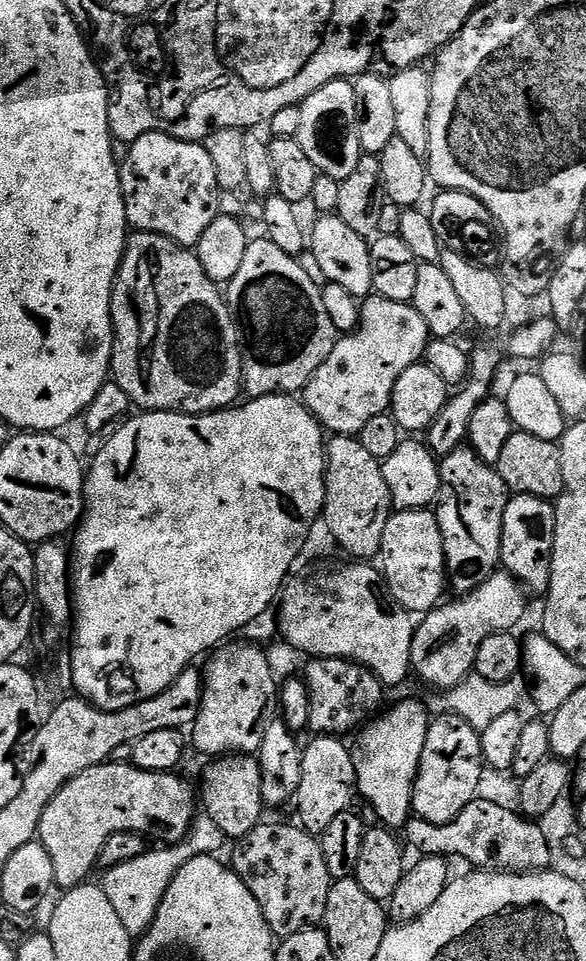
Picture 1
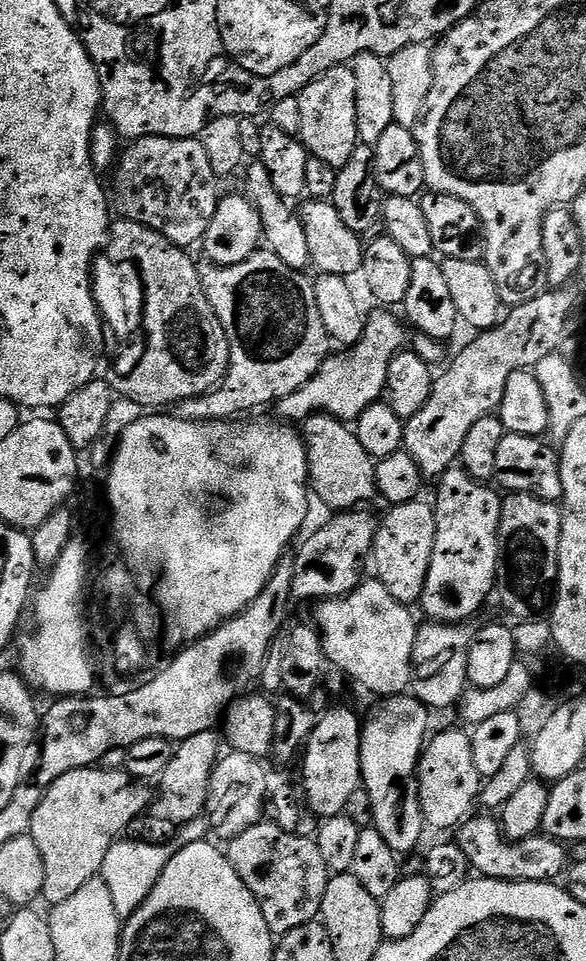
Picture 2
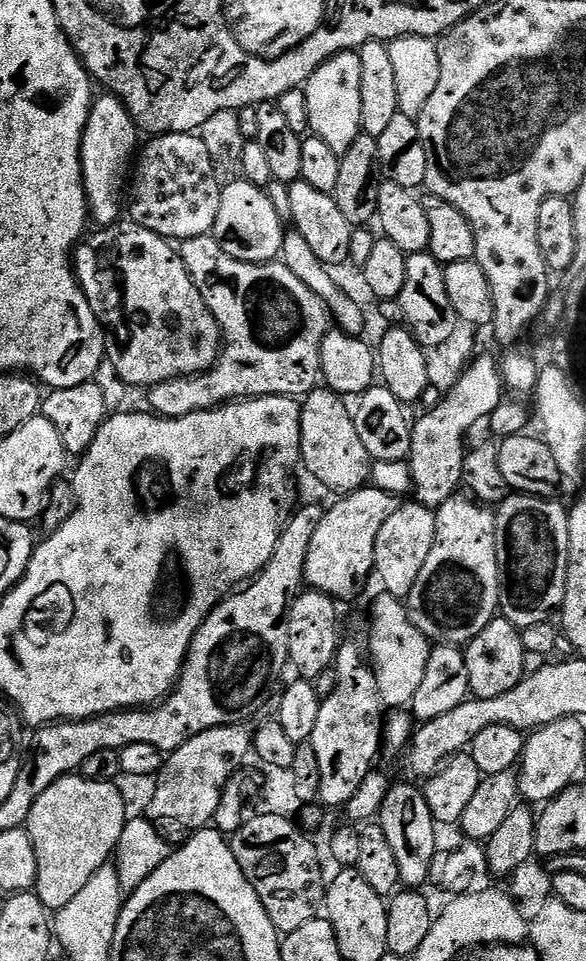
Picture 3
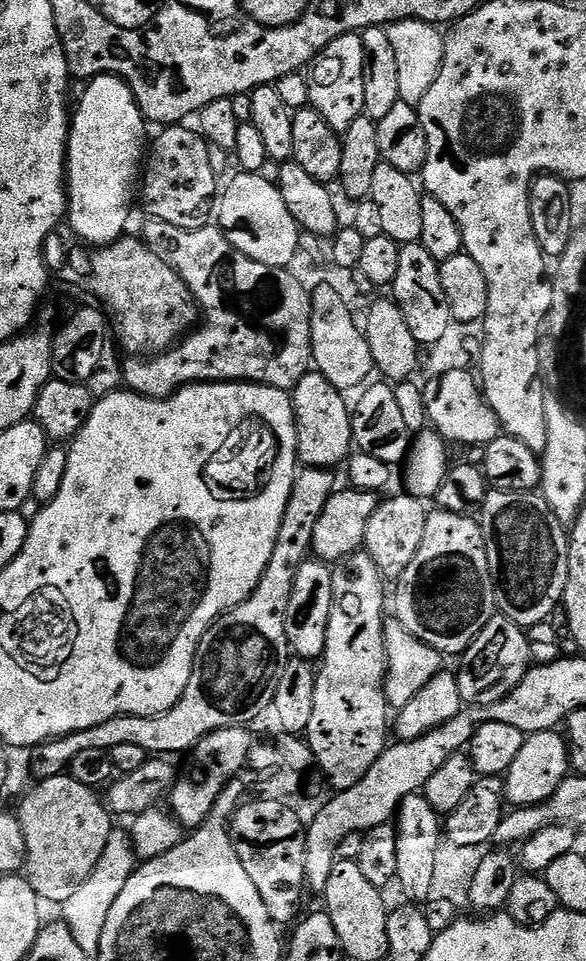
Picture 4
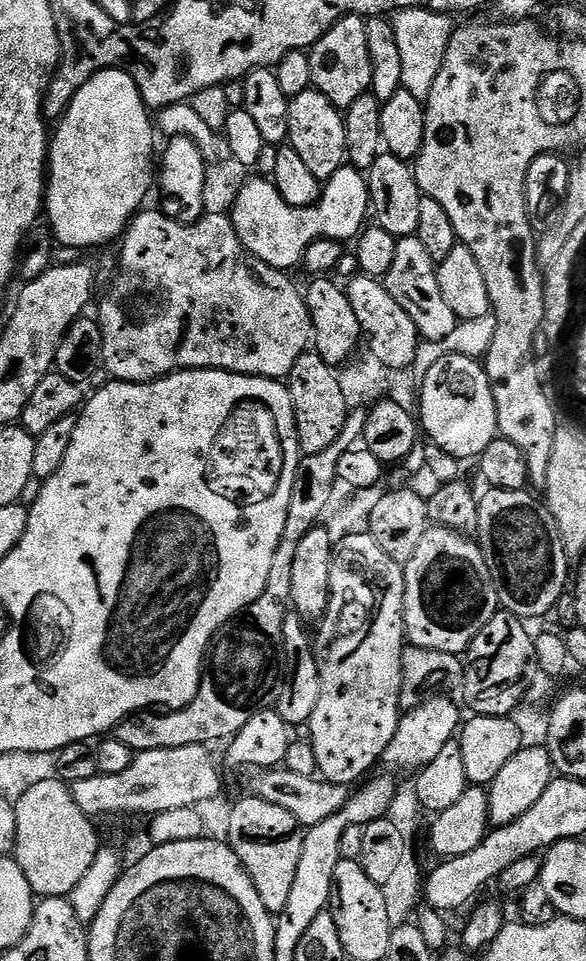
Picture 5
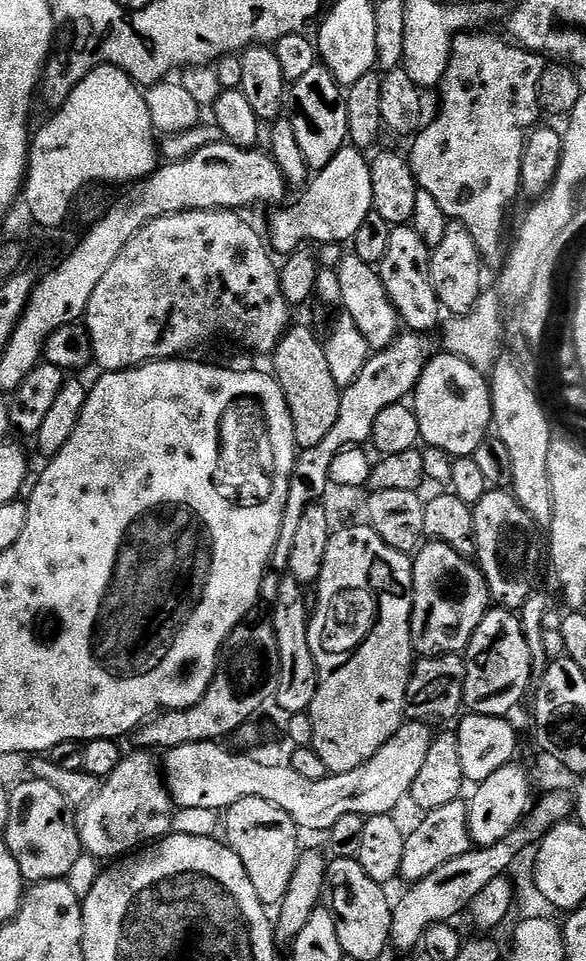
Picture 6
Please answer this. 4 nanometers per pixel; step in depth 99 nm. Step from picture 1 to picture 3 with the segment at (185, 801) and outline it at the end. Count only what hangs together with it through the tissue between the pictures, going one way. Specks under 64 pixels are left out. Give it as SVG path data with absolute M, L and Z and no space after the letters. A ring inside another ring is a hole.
M69 774L55 780L36 799L28 815L26 825L30 842L34 844L34 858L38 864L34 893L49 913L63 910L73 898L94 878L94 874L104 864L109 863L115 853L116 843L122 838L122 830L130 813L124 809L124 796L108 780L87 780L84 774Z

